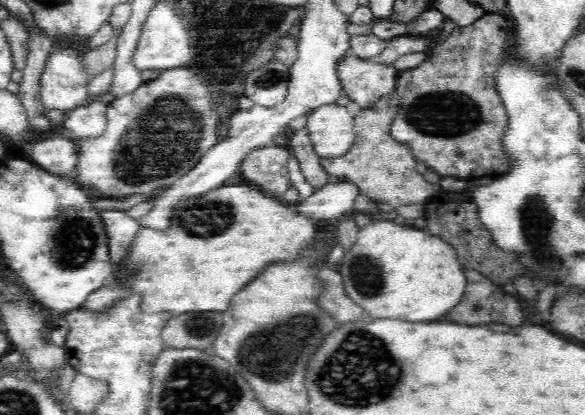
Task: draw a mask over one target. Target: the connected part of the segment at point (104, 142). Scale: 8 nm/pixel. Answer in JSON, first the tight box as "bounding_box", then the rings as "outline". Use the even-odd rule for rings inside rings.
{"bounding_box":[75,67,220,197],"outline":[[[185,67],[161,71],[158,78],[145,81],[138,89],[109,104],[106,129],[101,135],[75,141],[79,147],[77,184],[99,189],[109,197],[129,197],[163,189],[181,179],[211,147],[219,143],[220,119],[211,105],[217,105],[217,99],[213,99],[209,87],[193,71]]]}

